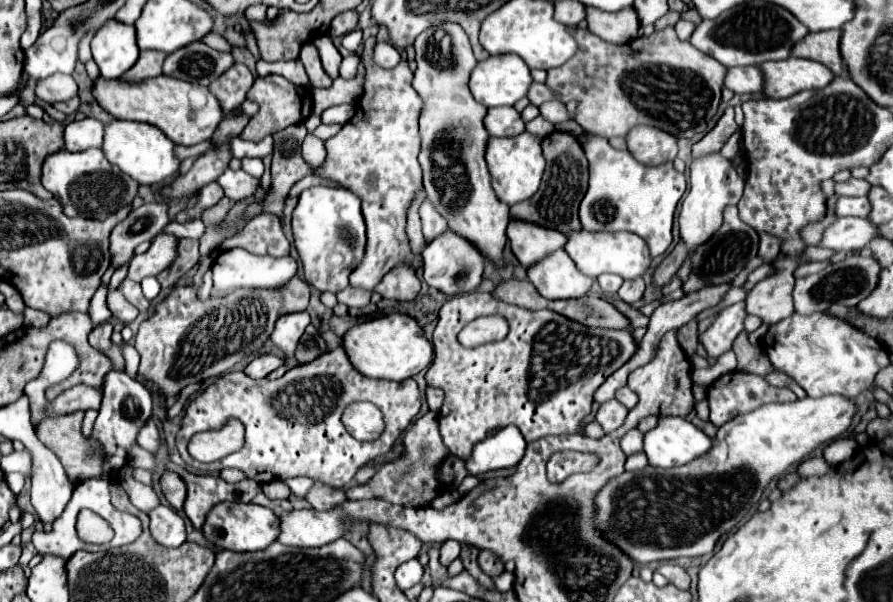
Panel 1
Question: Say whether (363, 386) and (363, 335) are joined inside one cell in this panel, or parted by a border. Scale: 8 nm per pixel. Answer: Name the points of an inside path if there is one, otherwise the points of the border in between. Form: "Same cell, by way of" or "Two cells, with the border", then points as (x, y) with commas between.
Two cells, with the border (341, 346), (344, 348), (346, 357), (354, 366), (354, 369), (357, 369), (358, 373), (362, 375), (374, 379), (394, 381), (413, 378)

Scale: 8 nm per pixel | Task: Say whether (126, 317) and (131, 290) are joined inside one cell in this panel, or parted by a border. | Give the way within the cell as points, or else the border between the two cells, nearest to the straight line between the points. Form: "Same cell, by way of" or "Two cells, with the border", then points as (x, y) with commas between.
Two cells, with the border (117, 290), (119, 292), (122, 292), (122, 295), (132, 305), (135, 305), (141, 312)

